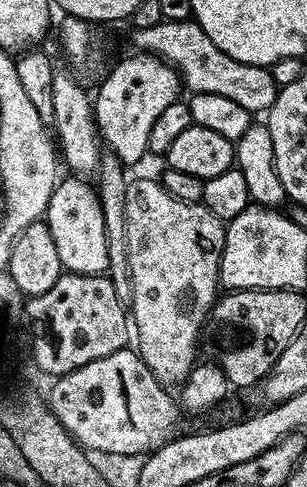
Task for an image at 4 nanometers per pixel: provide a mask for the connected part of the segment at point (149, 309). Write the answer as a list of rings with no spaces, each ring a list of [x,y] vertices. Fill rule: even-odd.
[[[140,177],[137,181],[134,179],[127,182],[125,191],[125,221],[126,221],[126,243],[128,244],[129,269],[132,276],[132,298],[130,300],[130,321],[134,326],[134,341],[138,346],[140,358],[146,363],[146,367],[150,367],[153,377],[157,377],[162,383],[168,381],[183,382],[185,377],[191,372],[196,357],[196,336],[201,336],[202,330],[205,328],[206,322],[212,312],[213,305],[218,300],[218,286],[220,285],[220,256],[222,255],[222,247],[224,246],[225,222],[215,217],[204,204],[191,205],[190,203],[182,203],[178,199],[174,199],[174,195],[170,195],[164,190],[163,184],[159,180],[151,181],[148,177]]]

